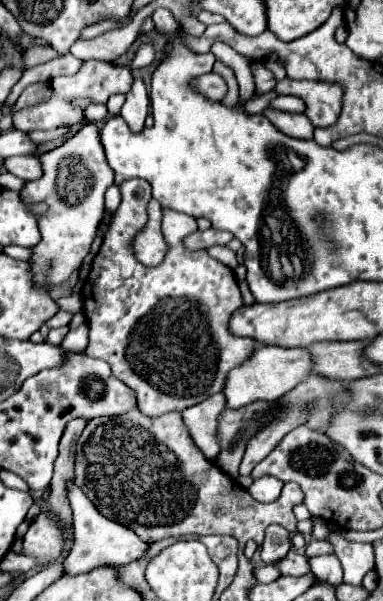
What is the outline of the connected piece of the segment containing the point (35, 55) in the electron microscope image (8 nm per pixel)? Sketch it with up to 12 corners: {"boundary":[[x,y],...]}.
{"boundary":[[28,47],[22,51],[24,69],[32,69],[58,57],[52,47]]}

